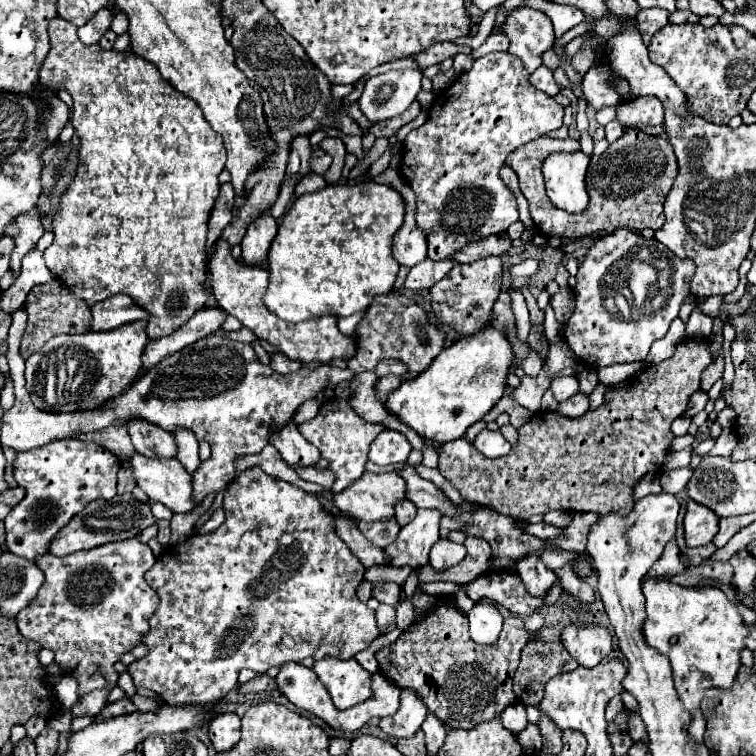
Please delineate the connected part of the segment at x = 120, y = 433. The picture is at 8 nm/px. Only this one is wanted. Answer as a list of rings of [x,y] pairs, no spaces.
[[[107,426],[101,432],[93,432],[93,436],[73,436],[75,440],[85,440],[85,442],[95,442],[101,444],[103,448],[111,450],[115,456],[131,456],[133,454],[133,444],[129,440],[127,428],[123,426]]]

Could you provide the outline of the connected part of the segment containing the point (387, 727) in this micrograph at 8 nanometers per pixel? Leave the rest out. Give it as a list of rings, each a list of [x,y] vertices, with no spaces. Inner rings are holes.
[[[401,690],[401,706],[397,714],[381,718],[379,726],[389,736],[409,738],[421,728],[425,714],[427,714],[427,708],[425,704],[421,704],[421,698],[417,696],[417,692]]]

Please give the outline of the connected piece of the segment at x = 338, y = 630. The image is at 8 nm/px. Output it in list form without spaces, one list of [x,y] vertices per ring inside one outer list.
[[[255,466],[233,480],[225,492],[223,510],[225,522],[217,530],[167,546],[145,574],[161,602],[149,618],[149,632],[143,638],[149,654],[129,664],[129,674],[135,686],[157,692],[171,706],[191,704],[177,700],[221,700],[237,686],[237,674],[243,668],[263,674],[271,666],[299,662],[307,656],[349,660],[379,636],[375,612],[355,594],[365,566],[335,534],[333,518],[313,494],[267,476]]]

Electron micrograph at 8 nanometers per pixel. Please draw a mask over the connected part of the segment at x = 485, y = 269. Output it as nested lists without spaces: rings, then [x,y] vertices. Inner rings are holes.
[[[489,256],[481,258],[477,262],[459,264],[451,268],[449,276],[439,280],[429,292],[431,292],[431,308],[439,324],[453,328],[461,338],[477,334],[489,324],[493,304],[497,300],[497,294],[501,290],[501,258]]]

